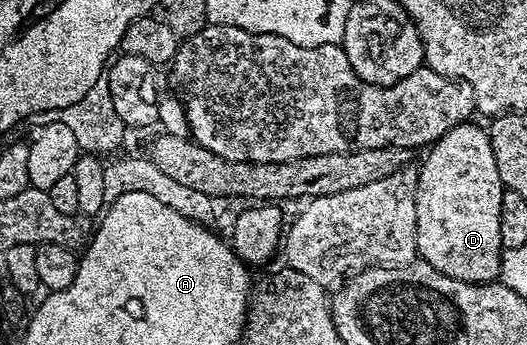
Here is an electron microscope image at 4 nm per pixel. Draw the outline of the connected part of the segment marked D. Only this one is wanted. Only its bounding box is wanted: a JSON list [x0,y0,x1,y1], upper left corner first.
[416,122,505,283]

